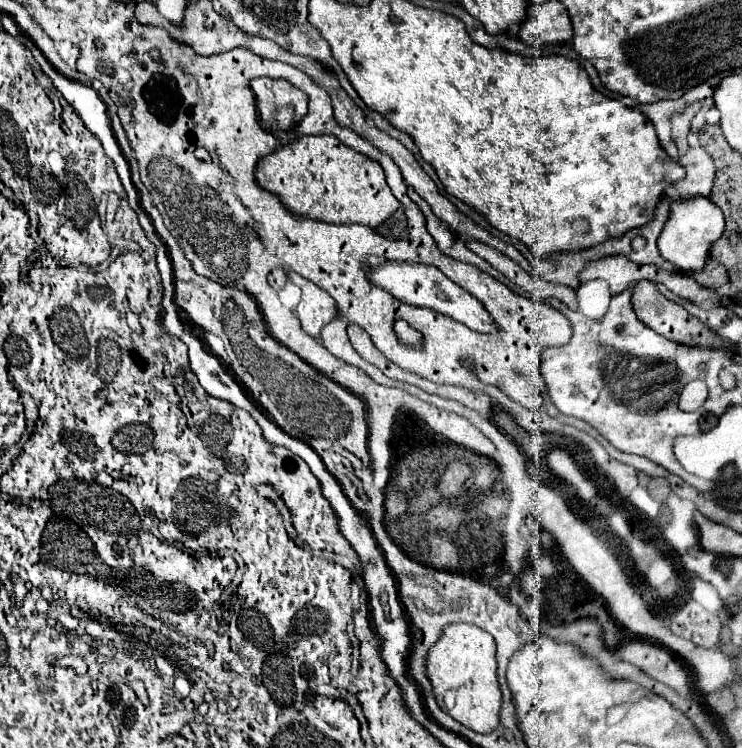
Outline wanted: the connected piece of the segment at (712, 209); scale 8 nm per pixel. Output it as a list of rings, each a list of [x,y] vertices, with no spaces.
[[[693,198],[693,200],[681,200],[671,204],[671,216],[657,240],[661,256],[671,262],[681,272],[695,272],[703,270],[709,258],[709,250],[713,242],[717,242],[723,234],[725,220],[719,206],[715,206],[711,200],[705,198]]]

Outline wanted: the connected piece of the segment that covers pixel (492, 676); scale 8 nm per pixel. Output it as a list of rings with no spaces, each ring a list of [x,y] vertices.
[[[449,624],[441,638],[425,656],[425,674],[431,680],[433,694],[441,710],[453,720],[475,732],[491,732],[499,724],[501,690],[497,682],[495,650],[491,650],[491,634],[473,624]]]

